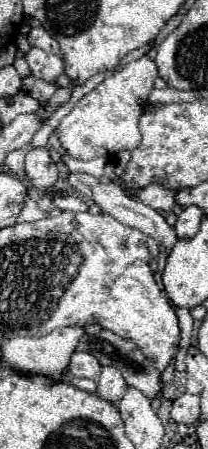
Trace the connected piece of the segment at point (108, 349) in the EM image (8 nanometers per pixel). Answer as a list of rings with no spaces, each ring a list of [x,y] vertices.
[[[100,331],[98,335],[92,335],[92,337],[86,335],[86,337],[80,341],[80,347],[78,347],[78,349],[92,353],[92,355],[98,359],[98,363],[100,363],[102,367],[116,367],[116,369],[120,371],[120,375],[124,377],[124,381],[126,381],[130,387],[142,391],[148,399],[154,399],[154,397],[160,393],[160,389],[162,389],[162,375],[160,375],[160,371],[156,369],[156,363],[154,363],[152,359],[148,359],[148,357],[140,351],[140,347],[138,347],[134,341],[122,339],[122,337],[118,337],[118,335],[110,333],[110,331]]]

